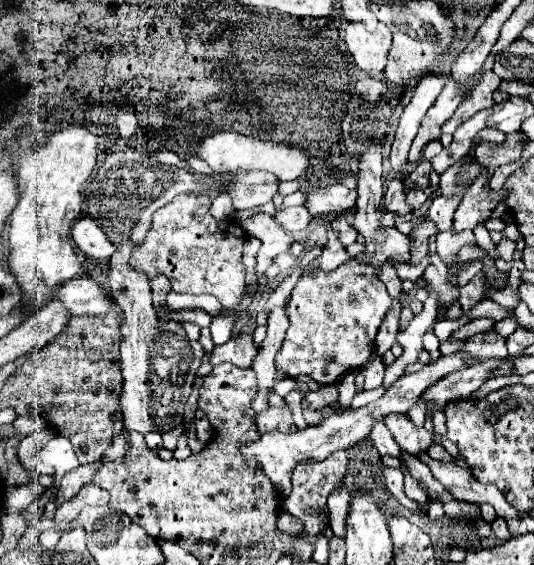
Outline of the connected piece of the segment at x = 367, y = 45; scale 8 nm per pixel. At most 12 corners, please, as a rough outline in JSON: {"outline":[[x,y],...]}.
{"outline":[[348,24],[346,44],[356,64],[382,72],[392,34]]}

